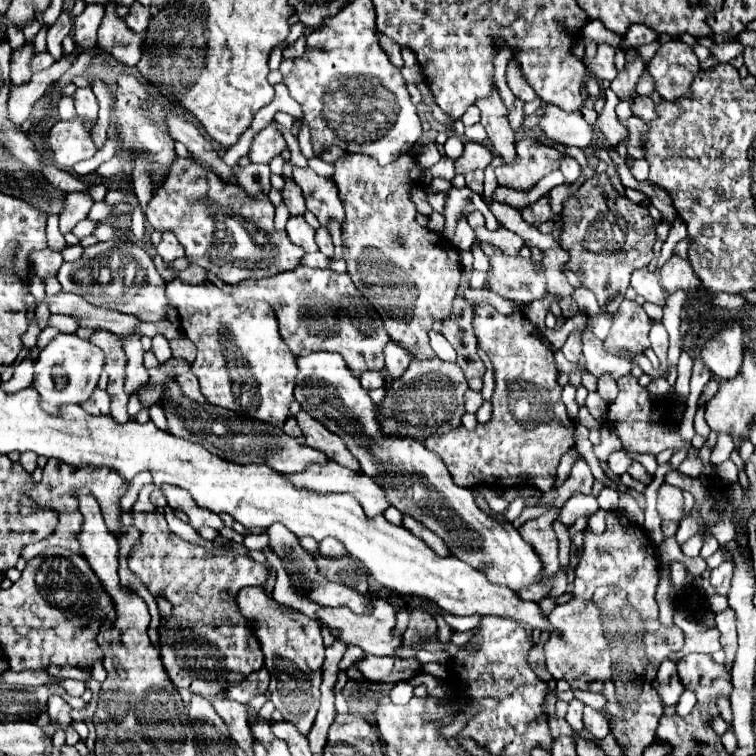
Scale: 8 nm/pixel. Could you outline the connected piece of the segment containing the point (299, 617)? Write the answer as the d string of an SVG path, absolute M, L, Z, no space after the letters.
M265 584L241 588L237 592L237 606L239 612L247 618L265 654L265 668L271 674L271 702L283 714L283 720L293 722L303 734L307 734L319 710L319 686L323 680L321 666L325 658L325 646L319 624L303 612L273 600L267 594Z

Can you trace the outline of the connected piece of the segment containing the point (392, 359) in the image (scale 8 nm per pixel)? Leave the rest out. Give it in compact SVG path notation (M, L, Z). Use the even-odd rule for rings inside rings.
M389 342L385 346L385 368L389 370L391 378L393 376L401 376L401 370L405 370L405 366L409 366L411 358L407 354L407 350L399 344L399 342Z

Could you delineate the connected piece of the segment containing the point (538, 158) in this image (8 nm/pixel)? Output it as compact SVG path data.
M519 140L515 144L517 160L513 166L499 166L495 170L501 186L513 188L513 190L529 190L547 172L547 148L545 146L537 150L523 148L525 142L533 142L533 140Z

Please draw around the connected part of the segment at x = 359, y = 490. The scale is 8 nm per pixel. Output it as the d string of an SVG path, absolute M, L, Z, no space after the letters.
M333 460L325 466L315 464L301 474L293 474L291 480L297 482L297 486L309 486L309 490L317 490L319 494L349 492L361 502L369 518L383 514L391 506L385 488L375 482L375 478L367 476L365 472L355 472L345 466L339 466Z

